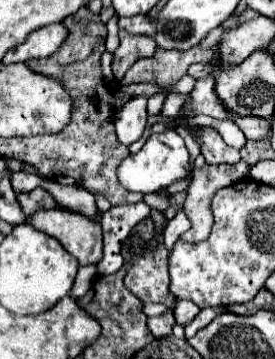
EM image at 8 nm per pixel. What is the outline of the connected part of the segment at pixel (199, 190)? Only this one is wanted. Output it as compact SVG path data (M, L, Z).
M242 159L234 165L204 165L200 169L194 169L192 183L186 193L184 211L188 219L192 221L192 229L182 235L182 239L194 243L204 241L210 235L212 229L212 213L210 213L210 201L214 193L222 187L228 187L240 179L246 179L250 173L250 165Z

